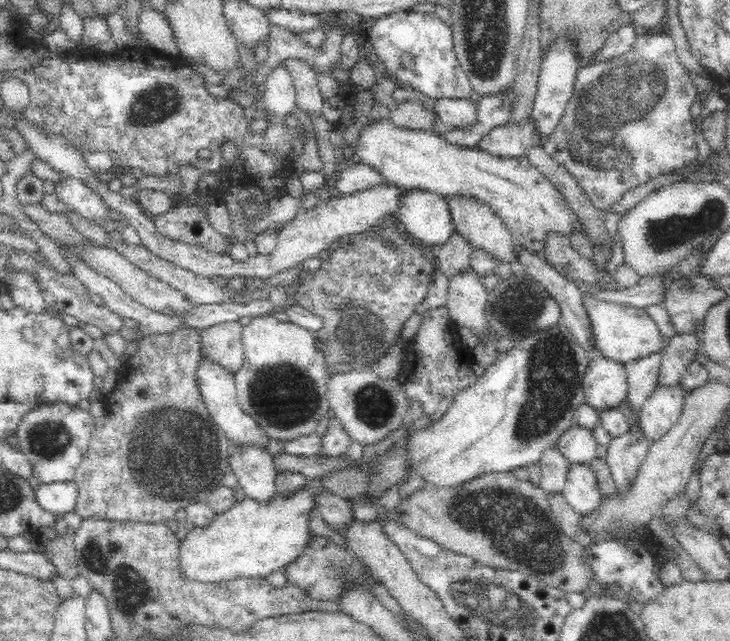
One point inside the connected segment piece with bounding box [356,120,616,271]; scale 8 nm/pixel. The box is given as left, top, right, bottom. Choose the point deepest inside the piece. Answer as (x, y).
(526, 200)

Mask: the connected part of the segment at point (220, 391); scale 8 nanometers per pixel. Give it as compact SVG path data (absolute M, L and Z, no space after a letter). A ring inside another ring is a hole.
M201 353L196 370L193 372L193 379L197 390L201 394L202 402L208 409L209 418L216 421L216 424L220 424L220 428L224 428L224 432L228 435L230 442L252 441L252 443L258 443L258 445L266 447L268 436L264 429L260 428L238 404L233 373L228 372L227 368Z

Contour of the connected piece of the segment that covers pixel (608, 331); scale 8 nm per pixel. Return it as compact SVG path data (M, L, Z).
M583 296L584 305L590 313L594 337L605 358L618 363L638 363L640 360L650 359L664 353L669 338L664 335L662 327L656 319L650 316L645 309L630 305L620 305L608 302L591 302L589 296Z

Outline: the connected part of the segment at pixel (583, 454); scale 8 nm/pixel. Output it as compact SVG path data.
M576 426L559 436L554 447L570 464L588 464L596 455L592 431Z

